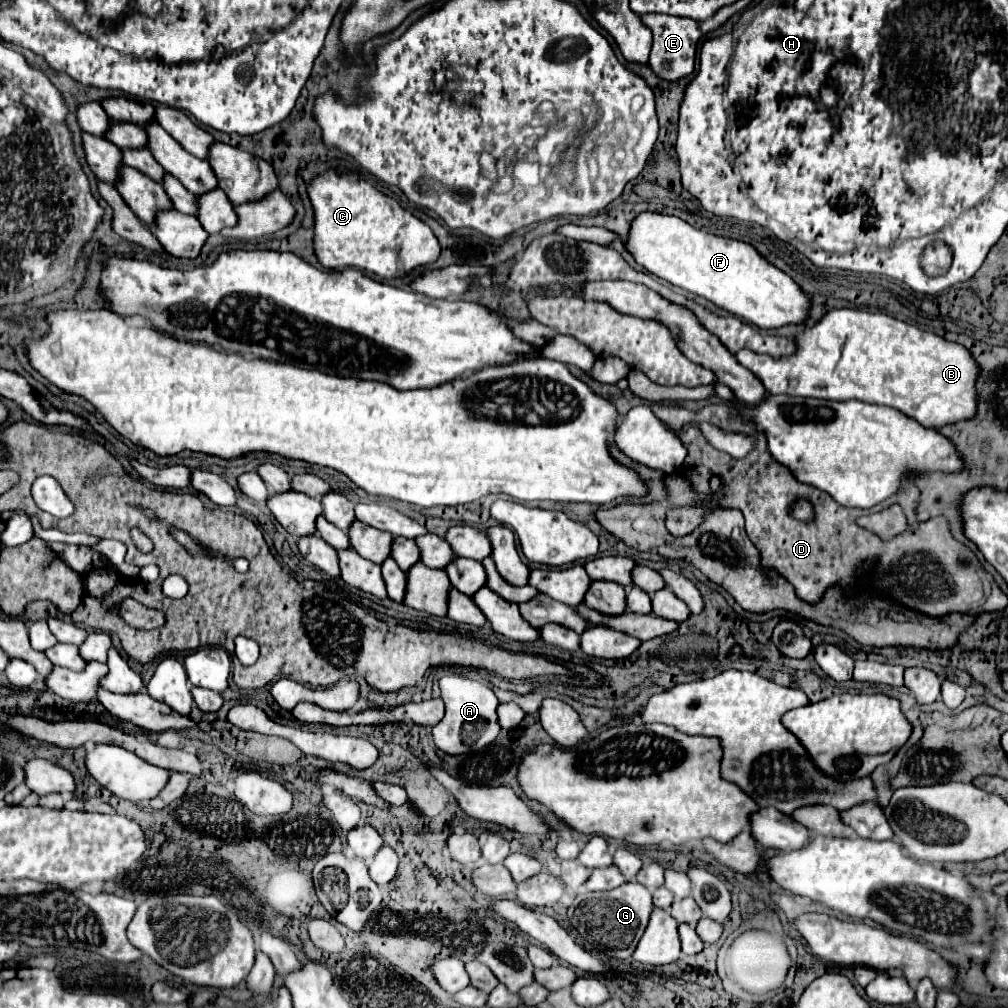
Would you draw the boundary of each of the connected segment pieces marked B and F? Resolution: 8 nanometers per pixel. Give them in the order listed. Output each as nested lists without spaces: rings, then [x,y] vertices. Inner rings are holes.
[[[843,308],[843,310],[831,310],[823,316],[823,320],[819,324],[815,324],[813,328],[807,328],[803,334],[799,334],[795,338],[797,342],[797,352],[789,358],[781,358],[781,360],[773,360],[771,356],[761,356],[761,354],[755,354],[751,350],[741,350],[737,352],[737,362],[745,368],[749,368],[755,376],[759,376],[767,392],[769,394],[787,394],[787,396],[811,396],[811,398],[825,398],[825,400],[837,400],[837,402],[845,402],[845,400],[859,400],[859,402],[865,402],[865,404],[879,404],[879,406],[891,406],[911,418],[915,418],[919,424],[927,426],[927,428],[943,428],[945,424],[957,424],[957,420],[971,420],[973,416],[977,416],[977,376],[981,376],[981,366],[977,364],[977,360],[973,360],[973,356],[969,356],[969,350],[963,346],[963,344],[957,344],[957,342],[949,342],[933,332],[925,332],[925,330],[919,330],[911,324],[905,324],[897,318],[891,318],[887,314],[881,314],[881,312],[867,312],[867,310],[849,310],[849,308]]]
[[[643,212],[631,224],[627,248],[635,256],[637,264],[641,264],[651,274],[671,282],[673,286],[679,286],[687,292],[693,292],[697,296],[711,300],[715,306],[719,306],[735,316],[741,316],[743,320],[755,324],[757,328],[771,330],[771,328],[781,328],[787,324],[803,324],[809,318],[811,298],[803,292],[803,288],[791,276],[787,276],[783,270],[775,268],[763,254],[759,254],[747,242],[701,232],[675,216]]]

